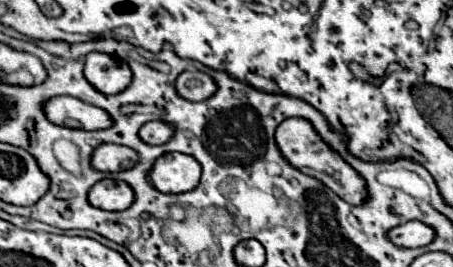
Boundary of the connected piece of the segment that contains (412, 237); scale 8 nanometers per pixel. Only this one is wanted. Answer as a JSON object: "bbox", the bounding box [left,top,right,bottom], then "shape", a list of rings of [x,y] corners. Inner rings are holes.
{"bbox":[389,221,435,249],"shape":[[[409,221],[389,231],[389,239],[393,239],[397,247],[409,247],[409,249],[425,247],[433,241],[433,237],[435,237],[435,231],[429,225],[423,225],[419,221]]]}

